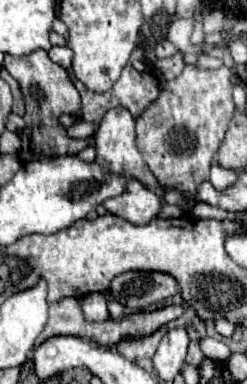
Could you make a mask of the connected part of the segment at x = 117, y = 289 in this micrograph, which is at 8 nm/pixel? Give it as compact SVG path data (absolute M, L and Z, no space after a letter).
M128 271L118 275L110 287L114 301L122 303L128 311L150 311L154 305L172 299L178 293L174 277L166 273Z

